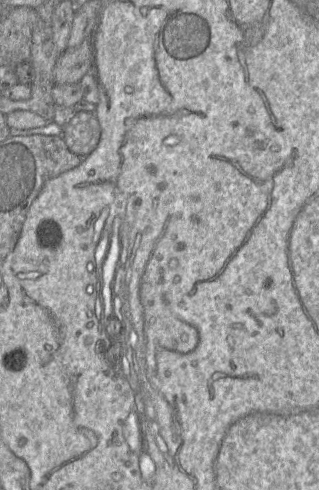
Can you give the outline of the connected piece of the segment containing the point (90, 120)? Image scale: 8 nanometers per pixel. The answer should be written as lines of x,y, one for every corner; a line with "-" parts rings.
75,112
63,126
62,135
67,148
82,159
96,148
101,135
101,127
92,112

